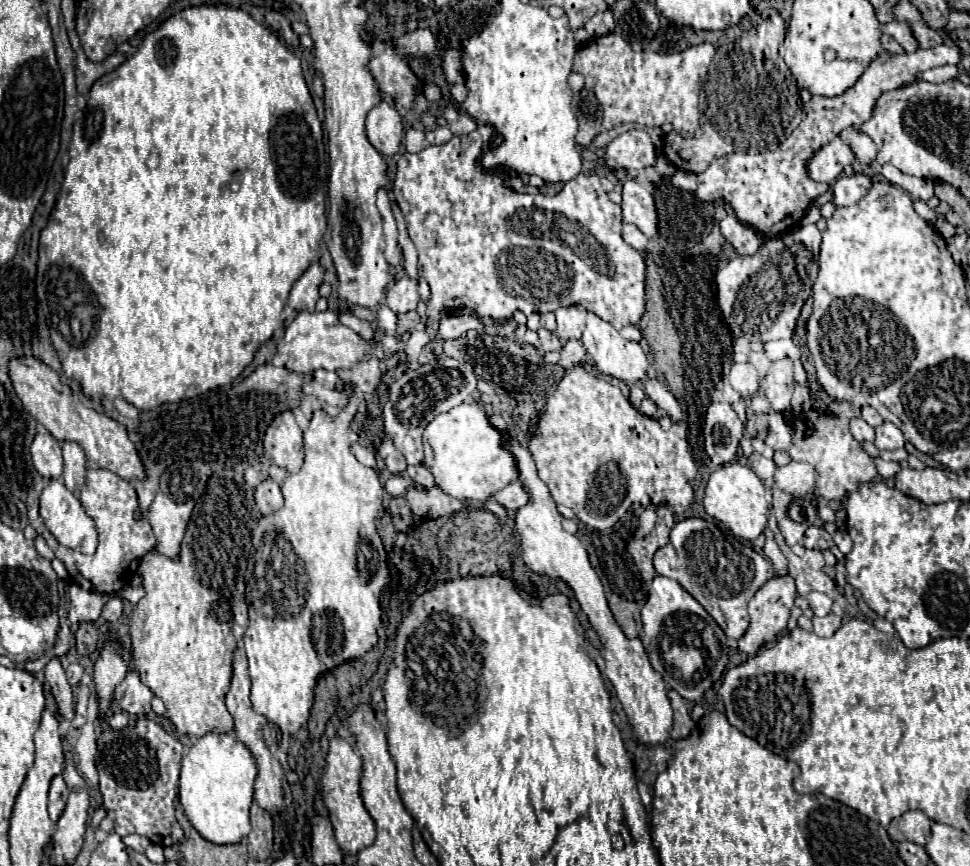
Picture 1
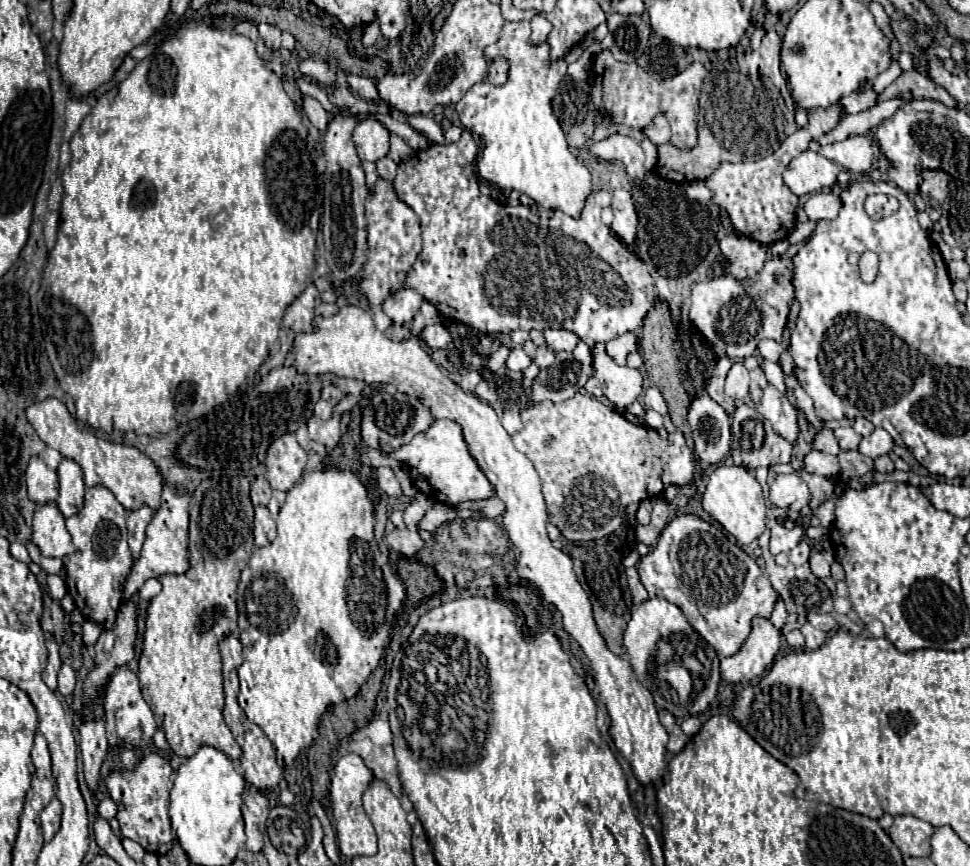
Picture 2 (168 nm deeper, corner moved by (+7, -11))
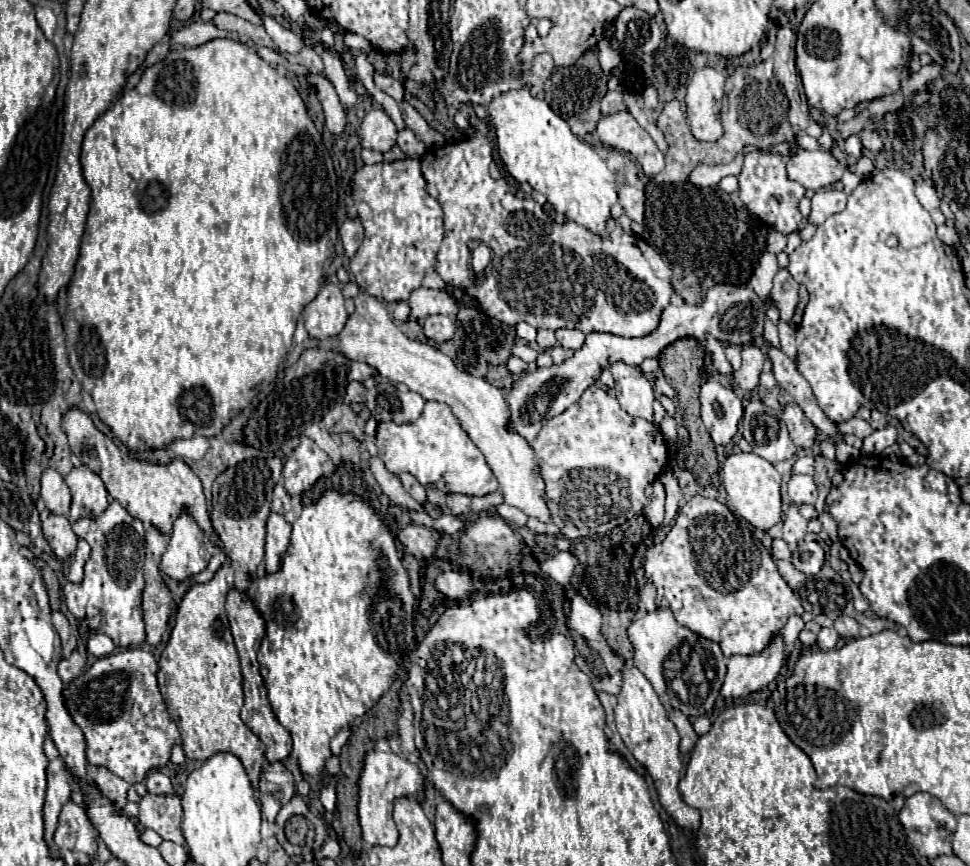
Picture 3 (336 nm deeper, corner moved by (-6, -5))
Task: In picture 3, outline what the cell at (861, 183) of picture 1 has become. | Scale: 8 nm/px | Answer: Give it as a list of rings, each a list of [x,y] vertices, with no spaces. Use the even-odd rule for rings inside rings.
[[[820,189],[812,197],[812,211],[808,215],[808,223],[822,225],[830,215],[840,213],[846,207],[846,195],[840,189]]]

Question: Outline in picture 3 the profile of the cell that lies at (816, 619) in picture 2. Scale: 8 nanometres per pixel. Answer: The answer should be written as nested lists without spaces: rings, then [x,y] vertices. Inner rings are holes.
[[[842,615],[842,617],[838,617],[838,619],[834,621],[834,629],[840,633],[840,637],[844,637],[844,639],[854,639],[854,637],[858,637],[860,625],[858,625],[856,619]]]

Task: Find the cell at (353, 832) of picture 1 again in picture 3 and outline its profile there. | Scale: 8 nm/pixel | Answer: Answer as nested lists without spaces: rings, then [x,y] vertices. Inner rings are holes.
[[[370,751],[364,761],[364,769],[360,775],[360,801],[358,801],[358,817],[362,827],[362,837],[368,845],[388,845],[394,847],[398,843],[398,831],[392,819],[394,801],[400,797],[414,797],[418,803],[424,801],[424,777],[420,767],[398,757],[392,751]]]

